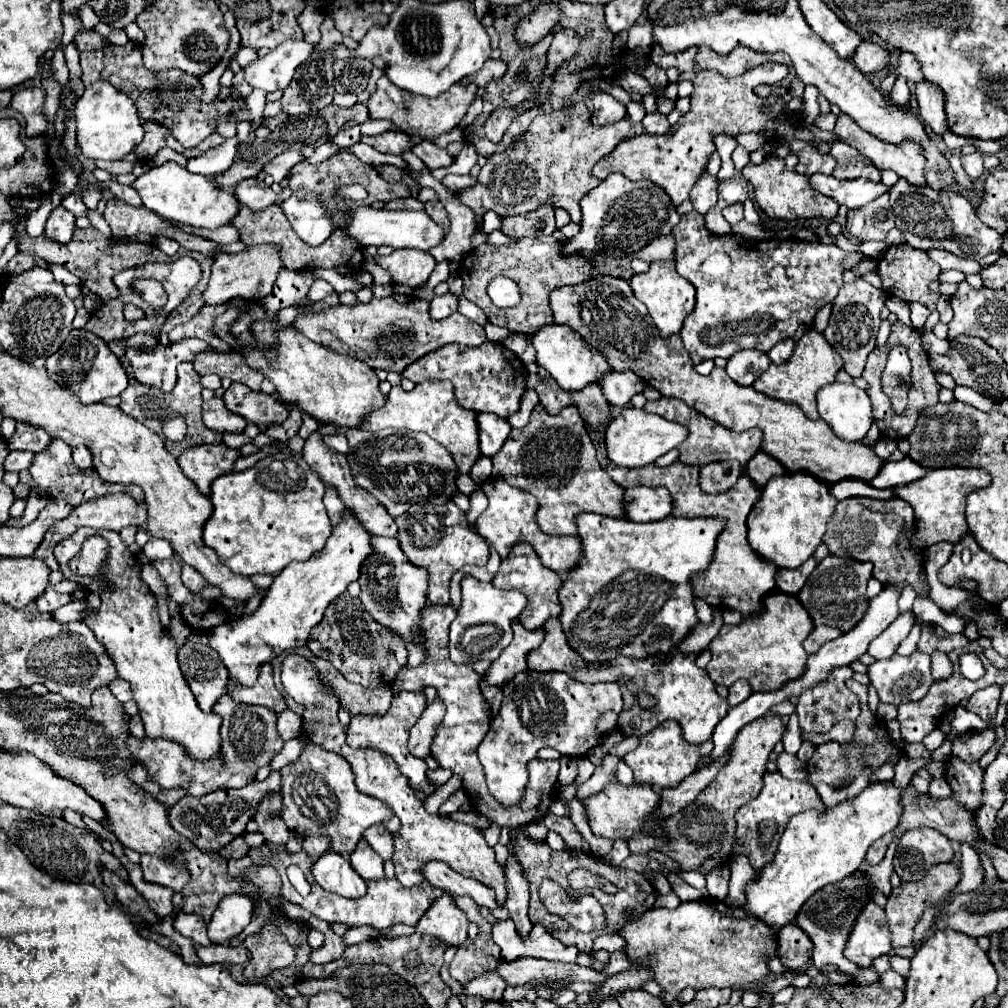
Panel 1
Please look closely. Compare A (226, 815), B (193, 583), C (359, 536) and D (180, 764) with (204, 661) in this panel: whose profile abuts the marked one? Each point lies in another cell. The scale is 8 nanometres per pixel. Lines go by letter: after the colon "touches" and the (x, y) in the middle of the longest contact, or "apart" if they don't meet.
A: apart
B: apart
C: touches (221, 660)
D: touches (217, 701)

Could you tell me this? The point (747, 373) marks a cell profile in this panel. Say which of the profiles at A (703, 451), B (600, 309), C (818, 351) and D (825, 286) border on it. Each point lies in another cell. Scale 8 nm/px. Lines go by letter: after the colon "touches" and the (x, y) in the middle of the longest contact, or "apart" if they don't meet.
A: apart
B: touches (734, 380)
C: touches (762, 374)
D: touches (748, 348)

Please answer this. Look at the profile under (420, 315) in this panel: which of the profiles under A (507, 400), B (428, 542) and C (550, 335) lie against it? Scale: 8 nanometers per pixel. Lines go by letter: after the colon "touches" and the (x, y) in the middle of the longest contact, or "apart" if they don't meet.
A: touches (441, 347)
B: apart
C: apart

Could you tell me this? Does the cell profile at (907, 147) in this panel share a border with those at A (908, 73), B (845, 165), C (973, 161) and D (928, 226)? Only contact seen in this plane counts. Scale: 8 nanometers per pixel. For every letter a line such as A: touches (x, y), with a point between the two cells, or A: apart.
A: apart
B: touches (861, 154)
C: apart
D: touches (910, 182)

